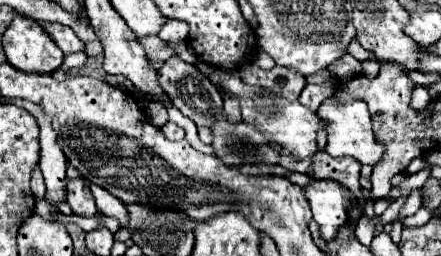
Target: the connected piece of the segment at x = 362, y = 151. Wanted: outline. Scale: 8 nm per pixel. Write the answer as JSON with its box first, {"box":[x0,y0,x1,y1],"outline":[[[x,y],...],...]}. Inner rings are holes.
{"box":[316,97,382,165],"outline":[[[328,97],[322,101],[322,105],[316,111],[320,115],[320,119],[326,121],[326,131],[328,131],[328,145],[326,145],[326,153],[332,157],[342,157],[342,155],[350,155],[354,159],[358,159],[360,163],[366,165],[376,165],[382,157],[382,147],[376,143],[374,131],[372,131],[372,121],[370,121],[370,113],[364,101],[356,99],[356,101],[342,101],[338,97]]]}

